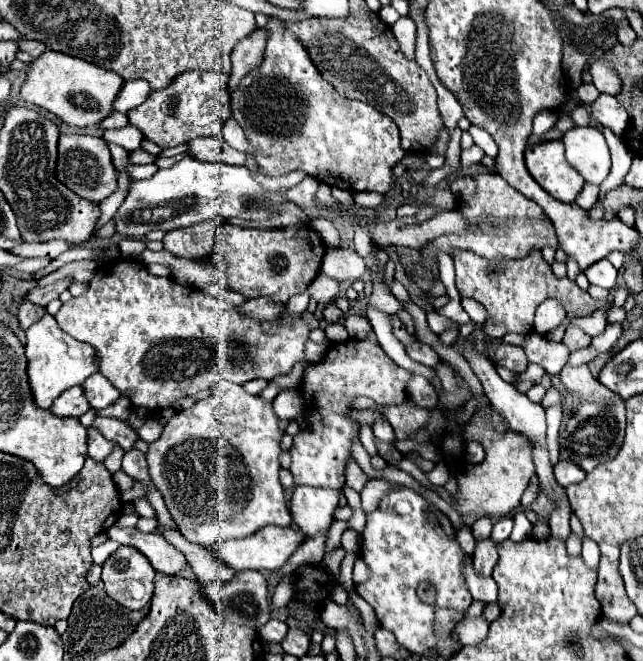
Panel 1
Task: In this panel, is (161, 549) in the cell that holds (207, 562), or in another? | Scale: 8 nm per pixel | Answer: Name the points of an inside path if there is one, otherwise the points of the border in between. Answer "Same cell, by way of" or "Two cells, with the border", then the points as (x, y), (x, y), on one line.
Two cells, with the border (157, 531), (164, 535), (165, 540), (168, 540), (169, 544), (178, 548), (186, 556), (189, 564)

